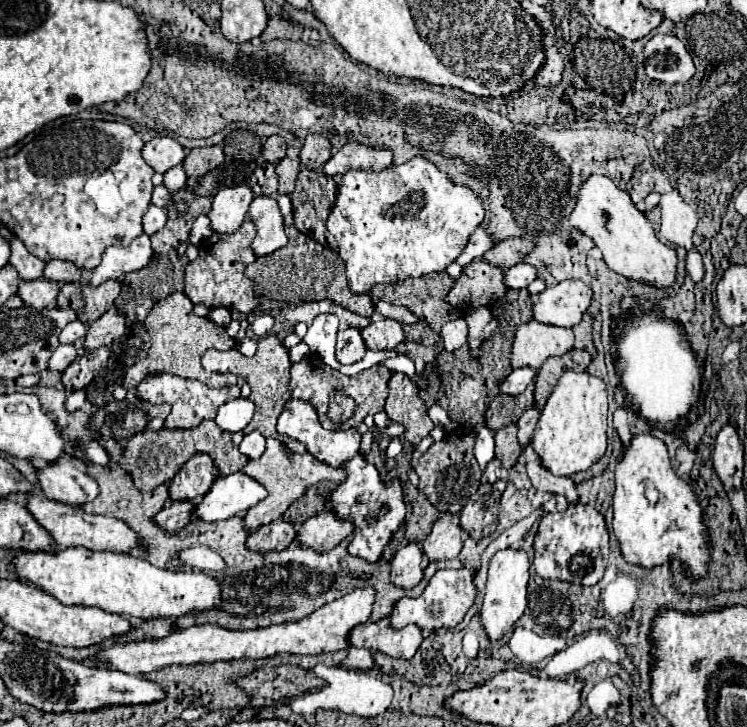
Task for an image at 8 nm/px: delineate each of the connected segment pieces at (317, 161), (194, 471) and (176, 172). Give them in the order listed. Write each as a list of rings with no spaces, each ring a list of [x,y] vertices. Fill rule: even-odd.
[[[308,134],[300,150],[300,162],[308,170],[320,170],[332,156],[330,138],[324,134]]]
[[[194,454],[170,482],[172,500],[198,500],[210,492],[210,486],[218,478],[218,466],[214,466],[208,454]]]
[[[178,164],[178,166],[174,166],[174,168],[170,168],[168,172],[164,172],[164,186],[174,194],[174,192],[178,192],[182,186],[186,184],[186,172],[184,172],[184,168]]]

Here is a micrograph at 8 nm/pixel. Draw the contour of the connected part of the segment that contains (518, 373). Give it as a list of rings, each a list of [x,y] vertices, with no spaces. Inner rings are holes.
[[[516,368],[516,370],[512,370],[512,372],[506,376],[506,380],[502,382],[500,390],[502,390],[504,394],[518,396],[518,394],[522,394],[522,392],[526,390],[526,386],[532,382],[534,376],[536,376],[536,370],[532,370],[532,368]]]

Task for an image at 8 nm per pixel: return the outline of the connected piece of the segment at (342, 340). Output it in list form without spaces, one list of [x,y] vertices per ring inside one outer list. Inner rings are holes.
[[[346,328],[338,332],[338,344],[336,344],[336,360],[340,364],[354,364],[360,362],[366,356],[366,342],[362,342],[360,330]]]

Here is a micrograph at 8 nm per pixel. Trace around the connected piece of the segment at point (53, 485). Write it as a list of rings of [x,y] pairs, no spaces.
[[[62,456],[52,464],[46,464],[38,470],[40,486],[50,500],[66,502],[70,506],[82,506],[98,498],[100,490],[86,466],[72,458]]]

